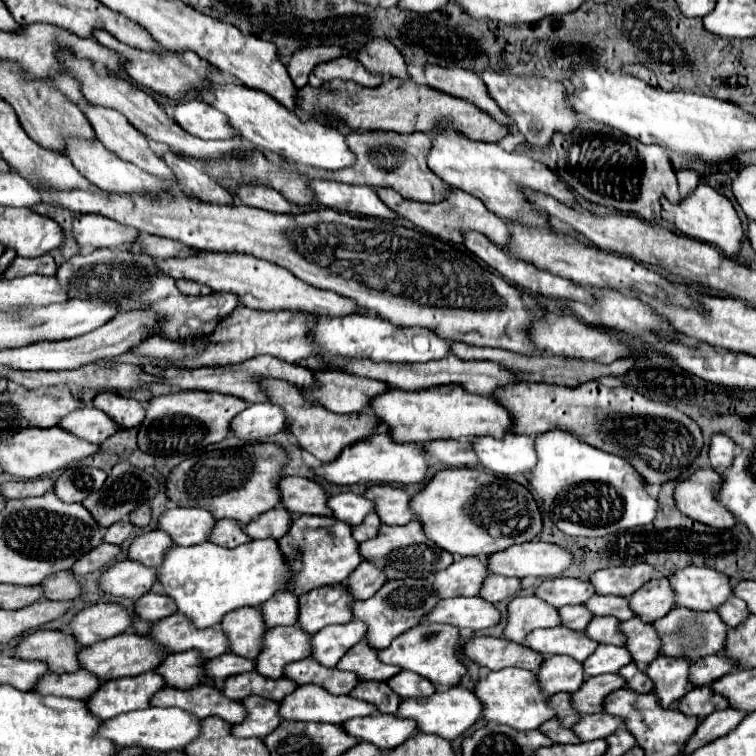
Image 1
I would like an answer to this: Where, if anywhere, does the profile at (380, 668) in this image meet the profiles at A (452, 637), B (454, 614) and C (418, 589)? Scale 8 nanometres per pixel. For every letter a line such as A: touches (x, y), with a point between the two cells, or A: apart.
A: touches (387, 663)
B: apart
C: touches (371, 644)

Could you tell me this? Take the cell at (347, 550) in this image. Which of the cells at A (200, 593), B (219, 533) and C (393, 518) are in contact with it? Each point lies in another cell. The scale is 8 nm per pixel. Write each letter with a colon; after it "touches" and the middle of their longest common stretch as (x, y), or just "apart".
A: touches (287, 563)
B: apart
C: apart

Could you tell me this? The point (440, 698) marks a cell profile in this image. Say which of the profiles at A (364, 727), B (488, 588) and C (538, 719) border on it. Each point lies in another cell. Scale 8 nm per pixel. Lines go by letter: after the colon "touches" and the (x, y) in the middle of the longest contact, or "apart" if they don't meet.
A: touches (408, 718)
B: apart
C: touches (479, 701)

